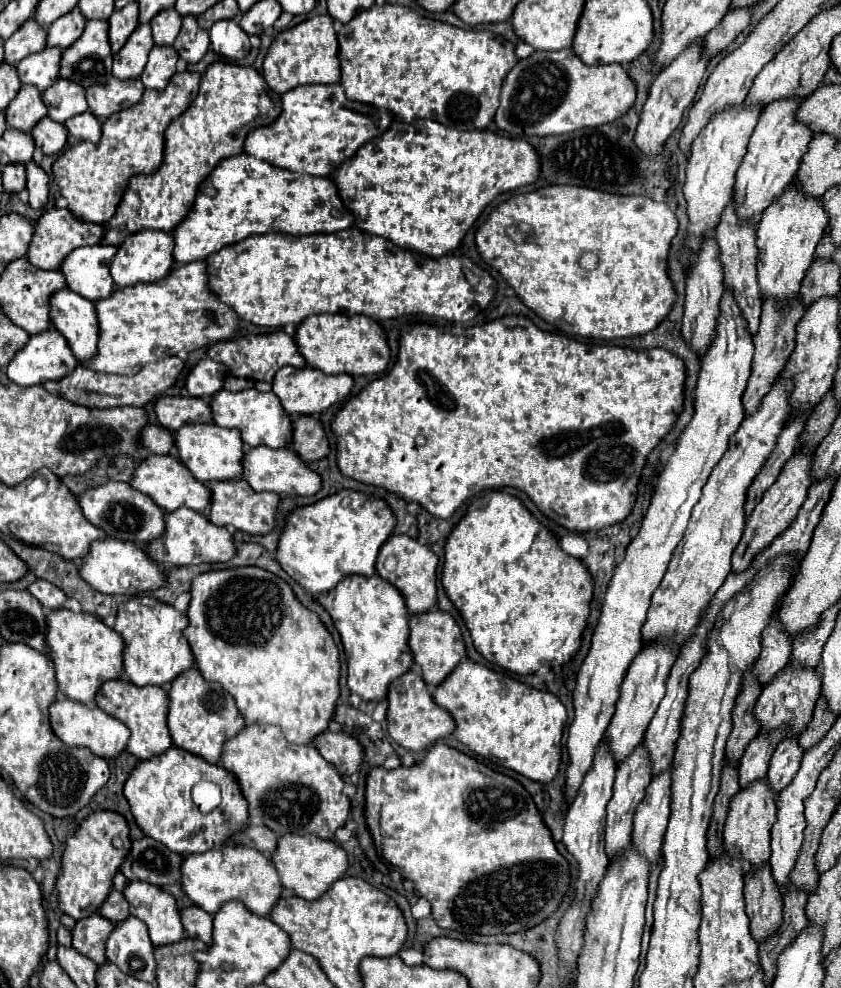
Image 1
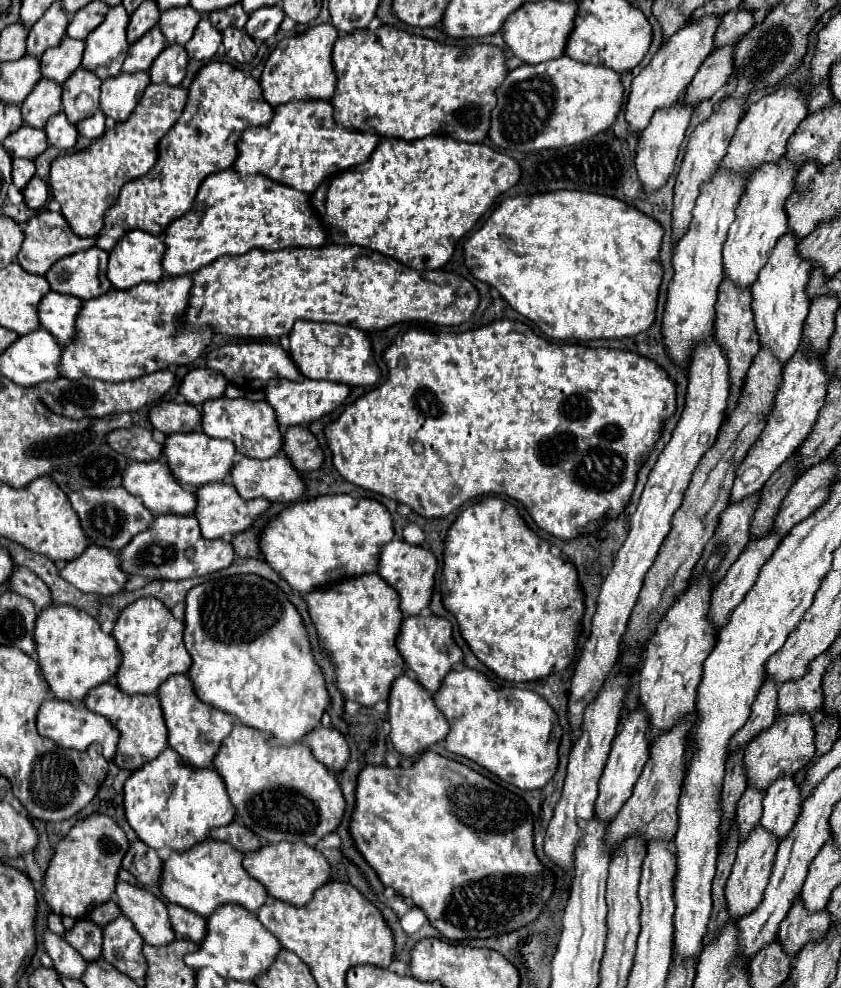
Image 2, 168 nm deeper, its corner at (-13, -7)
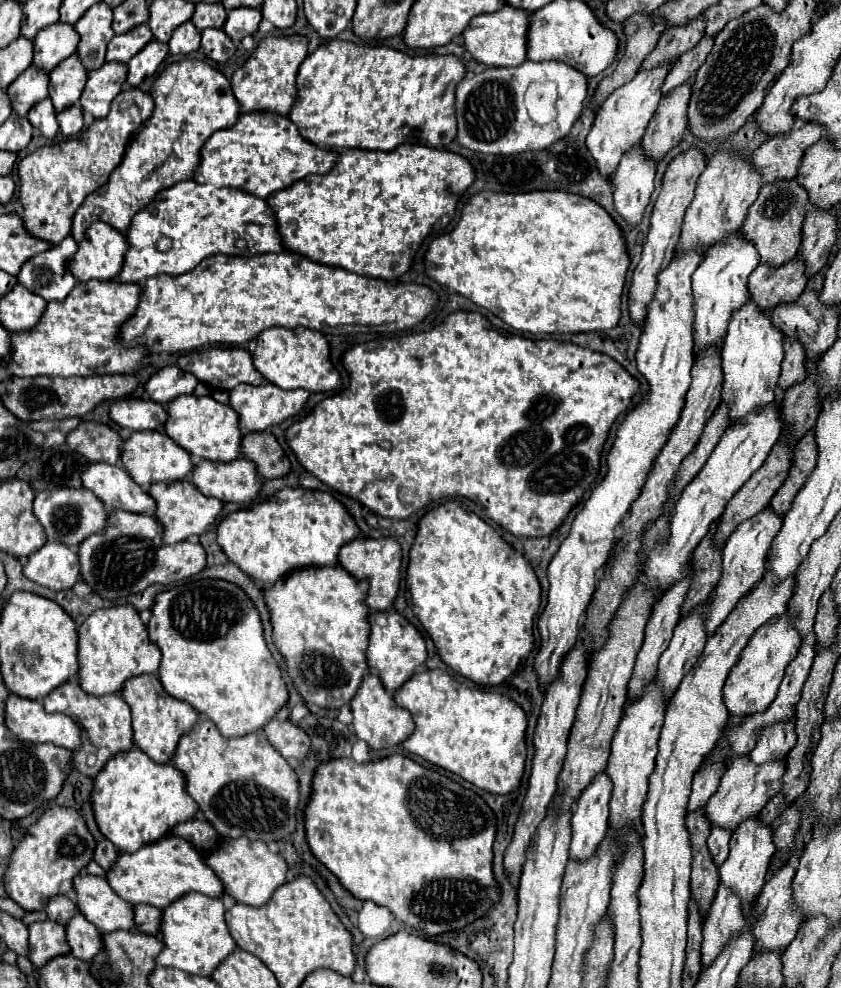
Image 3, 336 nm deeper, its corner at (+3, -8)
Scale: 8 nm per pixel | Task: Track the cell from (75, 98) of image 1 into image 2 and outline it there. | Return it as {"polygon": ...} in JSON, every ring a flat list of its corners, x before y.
{"polygon":[[78,67,62,85,62,107,70,123,78,123,98,111,102,81,88,69]]}

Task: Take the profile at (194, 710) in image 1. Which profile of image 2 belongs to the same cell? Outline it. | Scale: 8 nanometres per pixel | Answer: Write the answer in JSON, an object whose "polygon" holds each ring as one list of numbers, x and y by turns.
{"polygon":[[186,675,168,677,158,689,158,699,168,729,168,747,172,747,192,767,210,767,220,741,232,731,232,715,220,713,218,709,202,703,192,691,190,679]]}

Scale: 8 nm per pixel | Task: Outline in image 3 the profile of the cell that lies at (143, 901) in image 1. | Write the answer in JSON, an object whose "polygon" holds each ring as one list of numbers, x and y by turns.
{"polygon":[[86,872,80,874,76,878,76,894,78,894,80,912,102,932,136,930,134,906,130,902,124,902,112,890,106,878,92,876]]}

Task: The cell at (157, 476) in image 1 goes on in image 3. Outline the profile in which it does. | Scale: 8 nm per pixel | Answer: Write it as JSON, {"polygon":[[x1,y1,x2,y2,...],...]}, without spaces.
{"polygon":[[106,462,90,464,82,474,82,482,84,488,100,496,108,510,126,510,150,516,156,512,156,500,120,466]]}

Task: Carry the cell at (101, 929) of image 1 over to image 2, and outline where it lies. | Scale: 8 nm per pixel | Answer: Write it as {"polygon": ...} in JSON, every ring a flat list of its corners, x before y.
{"polygon":[[78,919,72,929,64,933,64,939,86,959,94,961,100,957,102,947,102,929,94,925,90,919]]}

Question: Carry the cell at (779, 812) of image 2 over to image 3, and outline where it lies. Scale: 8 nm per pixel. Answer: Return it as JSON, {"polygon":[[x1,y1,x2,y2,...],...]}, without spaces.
{"polygon":[[758,816,746,818,734,830,734,836,730,840,730,856,720,866,720,882,728,888,738,890,742,906,744,906,744,902,748,902,748,898,752,898,752,894,758,894,766,882,766,868,768,868,772,854,776,852,774,832,776,832,776,828,772,824,762,822]]}

